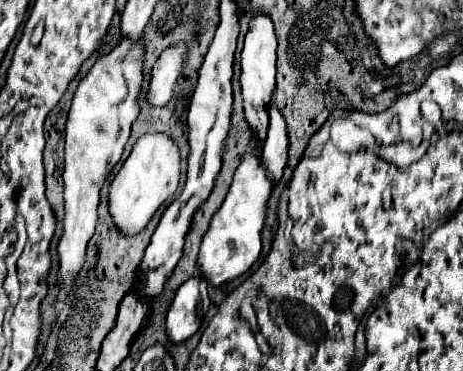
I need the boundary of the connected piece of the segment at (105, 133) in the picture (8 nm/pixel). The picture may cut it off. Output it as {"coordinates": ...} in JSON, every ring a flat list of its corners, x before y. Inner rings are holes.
{"coordinates":[[146,37,132,41,120,39,120,43,102,59,94,63,88,75,80,81,72,99,66,121,66,159,64,159,64,235,58,243,60,269,58,277,64,285,72,287,74,277,86,259,86,243,96,229,96,211,100,203,100,191,110,175,112,167,122,157,124,145,130,137,130,125,140,113,138,97,144,81,144,55]]}

